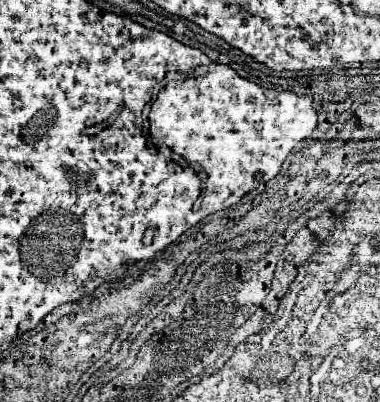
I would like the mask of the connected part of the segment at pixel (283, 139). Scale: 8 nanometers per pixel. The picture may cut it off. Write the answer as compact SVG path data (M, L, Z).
M216 64L204 76L190 76L182 82L172 82L164 86L152 104L148 120L150 138L156 138L158 142L166 144L188 164L198 164L206 172L208 186L202 192L202 212L206 212L206 216L210 212L218 212L238 204L248 192L256 190L258 184L264 184L274 178L280 172L280 166L290 154L290 150L298 142L310 138L316 128L312 96L296 96L294 92L276 92L262 88L254 82L240 78L226 64Z

